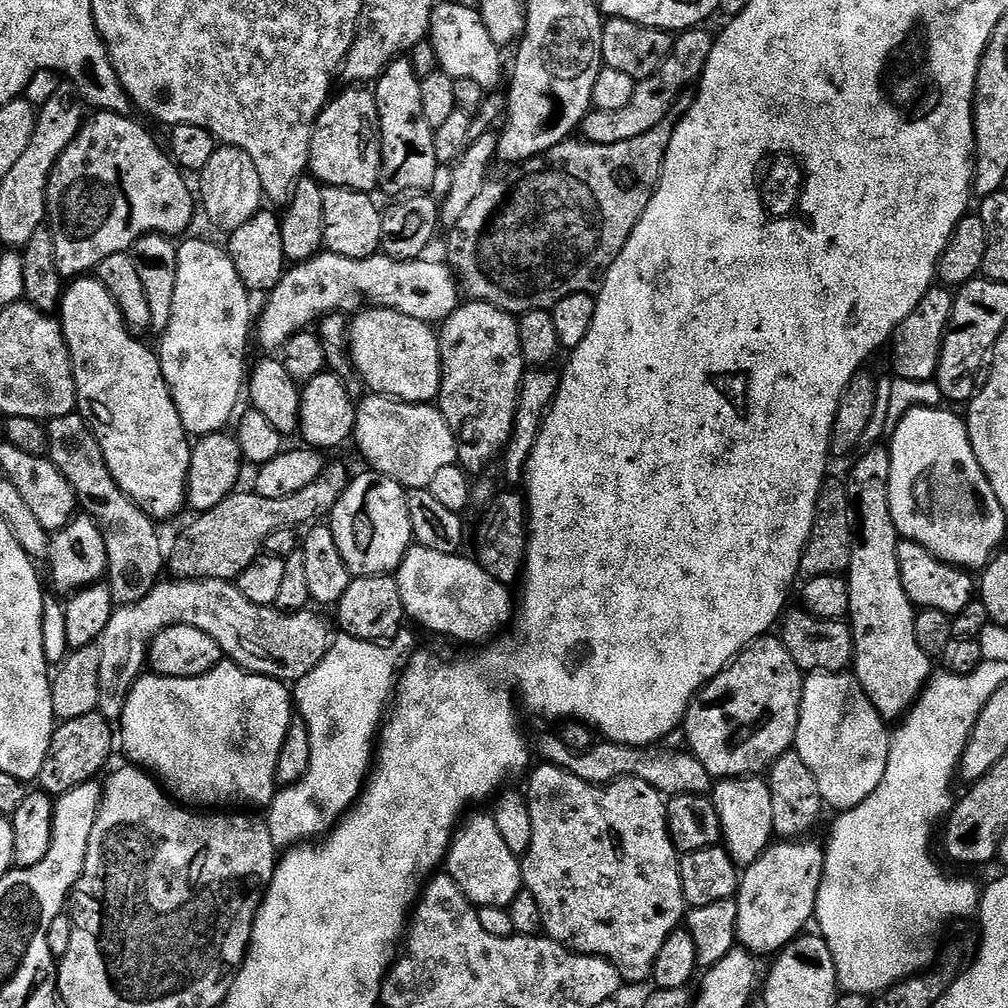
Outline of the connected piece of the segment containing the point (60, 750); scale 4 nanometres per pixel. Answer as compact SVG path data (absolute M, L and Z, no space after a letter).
M99 710L82 714L82 718L63 721L52 735L46 762L42 762L39 787L55 798L74 790L74 786L93 783L112 756L112 740L114 744L113 721L107 720Z

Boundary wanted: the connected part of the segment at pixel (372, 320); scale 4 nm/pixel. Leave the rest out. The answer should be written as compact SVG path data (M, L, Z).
M369 308L355 313L350 320L350 364L360 371L364 384L373 393L392 396L407 404L432 404L440 395L442 378L442 358L440 357L440 338L437 329L424 324L418 318L410 318L389 308Z

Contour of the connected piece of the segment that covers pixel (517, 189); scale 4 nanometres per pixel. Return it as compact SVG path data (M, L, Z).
M675 119L663 120L658 122L658 126L654 126L654 130L646 130L646 134L641 134L639 138L630 138L630 142L589 144L583 138L564 140L558 146L550 149L546 155L535 156L533 160L528 160L525 164L513 167L511 169L512 177L509 180L495 180L495 178L485 180L478 198L474 198L474 202L470 202L468 209L462 213L462 218L458 218L458 226L454 226L447 233L448 257L446 257L446 260L452 271L462 281L463 291L467 295L469 292L472 295L469 297L473 301L492 304L495 308L503 310L503 312L513 314L533 312L539 308L551 310L558 302L562 302L562 298L566 298L570 294L592 292L601 283L608 267L622 254L622 250L626 246L634 226L638 226L638 222L642 218L653 192L656 191L660 181L660 172L664 168L664 159L670 146L670 138L674 134L676 126L677 121Z

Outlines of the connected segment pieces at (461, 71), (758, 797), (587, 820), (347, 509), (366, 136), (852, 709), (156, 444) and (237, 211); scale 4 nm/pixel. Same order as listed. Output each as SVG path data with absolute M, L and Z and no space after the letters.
M459 2L437 3L432 15L430 39L437 54L439 71L445 72L451 80L478 82L478 86L485 90L495 89L499 85L496 83L500 80L502 48L491 38L476 8L462 6Z
M724 778L711 793L718 818L722 822L722 844L738 866L753 864L773 843L774 809L770 807L770 790L764 778Z
M544 762L541 765L541 768L531 769L531 772L533 771L532 781L529 782L528 788L526 787L530 822L534 826L534 838L530 850L522 858L522 871L524 888L530 894L534 894L534 898L538 901L538 910L542 910L543 931L549 940L557 940L559 944L565 944L572 952L583 956L601 956L602 959L609 960L620 971L620 979L625 985L647 981L651 977L652 967L658 958L658 950L662 950L666 938L670 938L675 928L681 927L686 916L682 878L680 877L681 853L676 851L670 838L668 805L665 797L661 796L658 790L654 790L654 786L636 780L632 776L615 780L613 784L591 784L582 782L582 778L570 774L564 768L559 768L557 764Z
M364 470L361 476L349 479L348 489L332 511L330 527L334 542L338 542L338 554L342 554L353 577L395 573L414 544L408 492L397 480L375 470Z
M348 86L341 96L333 95L316 119L310 142L308 166L311 175L329 188L349 188L375 193L380 187L380 111L375 91Z
M814 672L805 679L794 751L810 766L829 809L846 812L878 790L891 745L889 725L874 710L855 675Z
M76 278L63 289L63 296L60 299L58 309L58 319L60 329L64 332L66 346L70 350L72 359L72 373L76 379L76 412L84 417L88 425L92 427L92 432L98 438L102 446L102 454L106 458L106 466L110 466L110 474L114 474L114 482L118 482L120 489L130 497L133 502L142 509L143 512L149 513L153 520L163 522L171 516L176 516L180 512L180 507L185 507L188 499L188 471L190 470L190 454L192 453L192 444L187 430L182 426L182 418L176 409L174 398L168 389L166 378L160 369L160 357L155 351L152 352L144 345L143 339L137 338L128 331L128 324L124 321L122 310L118 302L110 294L108 287L101 280L95 278Z
M217 147L214 158L210 158L210 162L204 167L204 171L199 173L198 180L200 180L200 192L198 188L198 196L202 201L203 215L205 212L218 227L225 228L225 233L228 234L231 234L238 226L250 222L250 218L254 218L254 214L261 211L263 204L260 203L265 203L266 200L258 170L254 166L250 154L246 154L241 148Z

